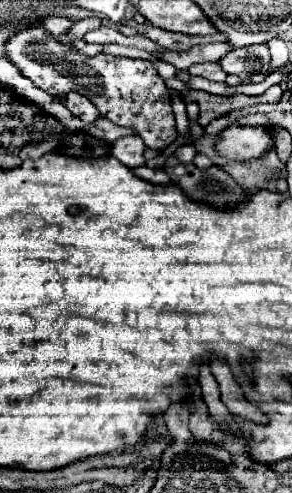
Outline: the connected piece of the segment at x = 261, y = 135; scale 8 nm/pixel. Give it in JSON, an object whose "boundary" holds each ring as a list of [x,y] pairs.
{"boundary":[[[226,126],[218,140],[218,152],[228,160],[250,160],[262,156],[264,150],[272,148],[270,130],[264,126]]]}

